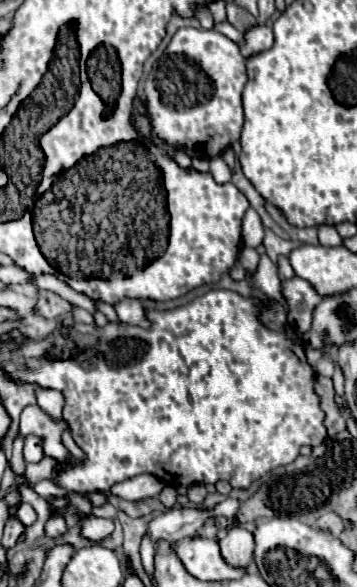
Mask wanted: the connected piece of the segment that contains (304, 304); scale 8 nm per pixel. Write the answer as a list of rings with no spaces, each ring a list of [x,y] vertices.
[[[297,276],[293,280],[283,282],[283,294],[289,302],[289,324],[301,334],[308,332],[311,328],[313,310],[317,302],[321,302],[325,296],[317,294],[317,290],[309,286],[309,282]]]

